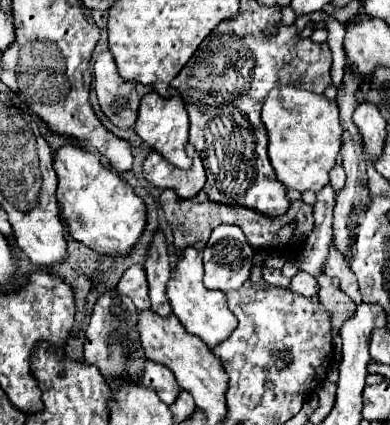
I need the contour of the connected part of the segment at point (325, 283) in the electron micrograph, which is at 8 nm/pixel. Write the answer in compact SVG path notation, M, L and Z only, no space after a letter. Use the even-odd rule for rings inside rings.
M319 274L317 282L319 282L319 300L329 312L331 328L339 330L343 320L347 320L347 316L351 316L351 312L355 312L355 302L339 288L337 278Z

